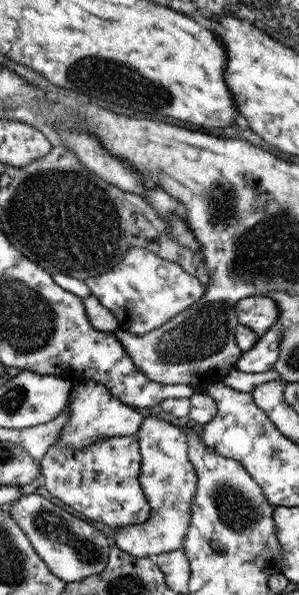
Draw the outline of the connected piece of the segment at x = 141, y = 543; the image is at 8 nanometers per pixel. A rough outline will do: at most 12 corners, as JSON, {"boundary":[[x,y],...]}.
{"boundary":[[142,417],[141,525],[115,530],[133,557],[181,550],[196,495],[187,431]]}

